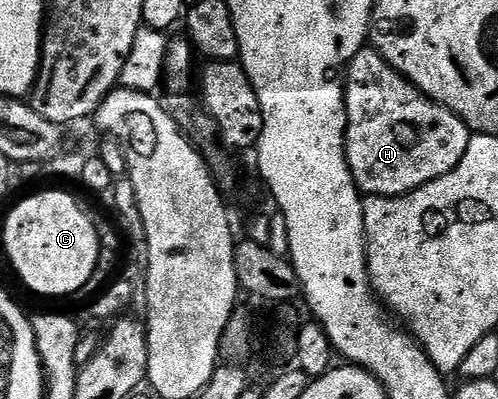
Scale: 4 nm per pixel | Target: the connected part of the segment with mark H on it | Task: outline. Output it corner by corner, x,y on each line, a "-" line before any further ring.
371,46
361,48
360,52
354,54
354,58
348,64
346,69
346,87
344,89
344,105
346,106
346,114
348,115
348,129
344,135
344,155
348,157
348,165
352,171
356,187
360,189
361,193
368,196
405,196
408,192
418,190
422,186
426,186
430,181
450,174
450,170
454,170
454,166
458,166
458,162
462,162
462,154
466,154
466,150
468,149
470,139
468,125
458,119
449,108
442,107
435,100
424,95
419,88
415,88
401,72
389,66
386,58
382,58
382,54

